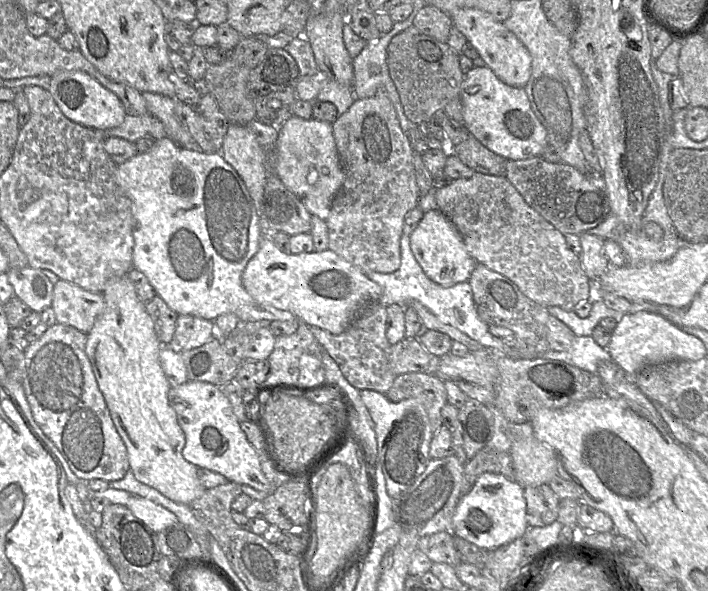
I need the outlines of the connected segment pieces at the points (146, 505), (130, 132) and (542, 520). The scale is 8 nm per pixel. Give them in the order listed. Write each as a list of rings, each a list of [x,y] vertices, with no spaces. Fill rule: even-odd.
[[[133,494],[126,506],[155,533],[178,522],[174,513],[139,495]]]
[[[127,115],[121,125],[104,132],[105,137],[115,136],[135,142],[141,137],[161,139],[168,137],[163,123],[156,117],[145,115]]]
[[[548,484],[524,488],[529,527],[547,526],[558,518],[560,499]]]

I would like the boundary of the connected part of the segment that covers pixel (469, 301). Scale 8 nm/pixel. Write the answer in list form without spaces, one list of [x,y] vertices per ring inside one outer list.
[[[402,234],[400,238],[400,257],[400,267],[393,273],[366,273],[370,280],[382,288],[379,301],[383,305],[387,307],[392,304],[399,304],[406,307],[410,303],[417,301],[432,312],[441,322],[457,328],[484,347],[493,349],[494,353],[507,355],[508,352],[512,352],[511,349],[513,348],[506,346],[501,340],[494,337],[489,332],[489,325],[479,318],[468,282],[457,283],[452,287],[442,287],[429,280],[415,260],[410,248],[410,237],[405,234]]]

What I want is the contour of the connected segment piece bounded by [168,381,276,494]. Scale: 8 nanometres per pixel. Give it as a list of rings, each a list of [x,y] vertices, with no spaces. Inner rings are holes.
[[[187,381],[176,387],[171,387],[168,392],[168,402],[175,410],[178,423],[185,434],[185,446],[182,456],[188,462],[199,468],[206,468],[213,472],[220,473],[229,482],[240,485],[248,485],[260,492],[271,494],[276,485],[271,485],[261,470],[262,457],[247,440],[240,422],[233,413],[231,403],[221,388],[208,382]]]

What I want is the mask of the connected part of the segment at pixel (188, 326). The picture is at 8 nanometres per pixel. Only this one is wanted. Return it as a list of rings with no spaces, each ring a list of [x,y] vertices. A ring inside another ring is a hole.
[[[178,315],[174,337],[169,344],[163,344],[163,346],[169,346],[181,352],[183,350],[198,348],[216,337],[215,321],[206,320],[193,315]]]

